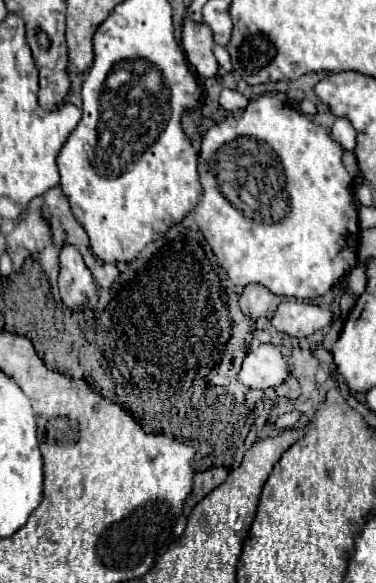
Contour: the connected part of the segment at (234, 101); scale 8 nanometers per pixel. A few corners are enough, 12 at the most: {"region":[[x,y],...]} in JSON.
{"region":[[223,89],[219,105],[225,111],[237,111],[247,99],[237,91]]}

